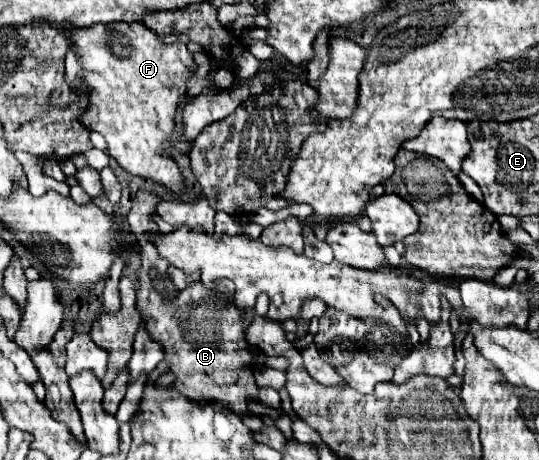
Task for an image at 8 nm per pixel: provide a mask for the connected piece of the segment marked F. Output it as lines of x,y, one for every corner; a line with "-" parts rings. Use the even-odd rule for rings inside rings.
144,22
94,24
88,28
66,24
66,30
72,42
72,50
66,54
66,80
74,92
84,92
88,96
88,106
80,116
82,124
106,138
108,154
126,172
164,184
172,192
184,190
184,178
178,164
162,154
168,150
168,142
174,136
174,114
178,104
184,100
184,84
194,72
190,66
180,62
178,47
164,44
158,34
144,26

